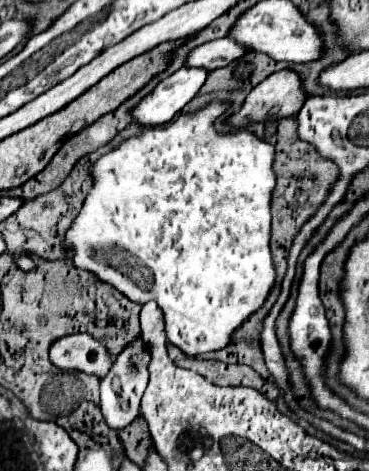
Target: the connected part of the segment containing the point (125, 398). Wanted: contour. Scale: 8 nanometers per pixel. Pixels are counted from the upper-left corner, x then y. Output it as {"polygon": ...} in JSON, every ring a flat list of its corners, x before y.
{"polygon":[[137,340,133,344,125,346,125,350,115,358,113,368,109,370,107,378,101,382,101,412,107,420,107,424,113,430,121,430,129,426,139,416,139,402,147,386,147,364,151,354,145,350,145,346,137,346]]}

